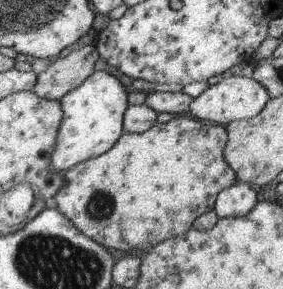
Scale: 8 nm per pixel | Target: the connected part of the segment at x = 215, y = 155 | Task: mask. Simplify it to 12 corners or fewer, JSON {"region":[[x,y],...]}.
{"region":[[224,126],[122,133],[63,173],[56,209],[98,245],[183,236],[238,181]]}

